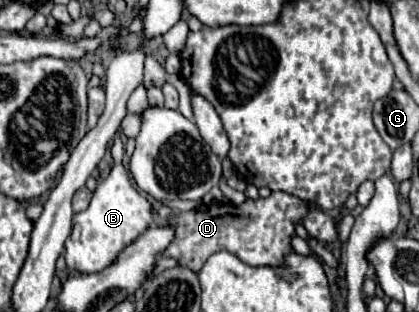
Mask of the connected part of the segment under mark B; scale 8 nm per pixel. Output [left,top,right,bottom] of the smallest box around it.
[65,159,153,273]

